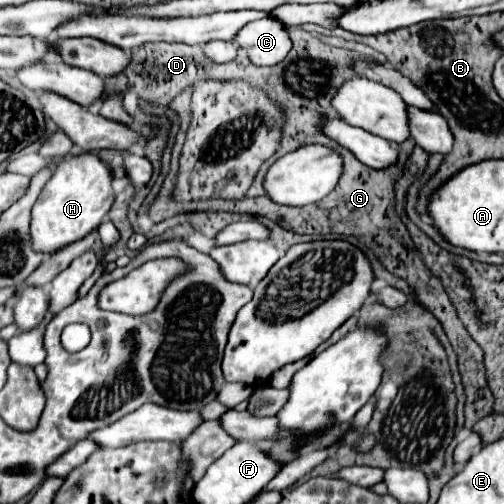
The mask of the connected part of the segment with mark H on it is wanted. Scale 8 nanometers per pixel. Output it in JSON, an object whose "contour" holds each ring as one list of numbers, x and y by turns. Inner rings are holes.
{"contour":[[80,152,76,156,64,158,56,166,52,178,46,182,36,206,32,208,30,234,36,250,52,254,52,250,60,250,60,246,84,238,84,234,90,234,90,230,102,224,112,202,112,172,98,154]]}

